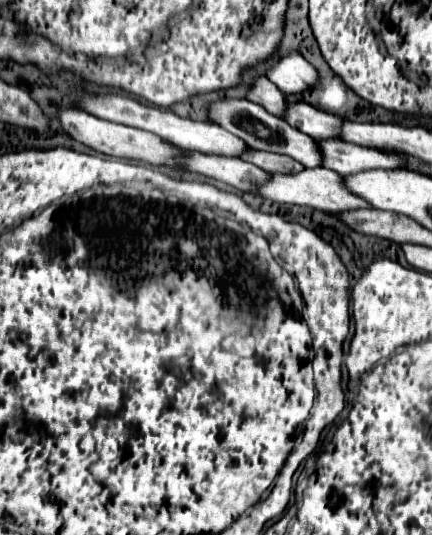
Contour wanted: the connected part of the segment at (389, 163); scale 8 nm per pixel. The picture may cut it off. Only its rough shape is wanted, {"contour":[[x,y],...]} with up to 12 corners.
{"contour":[[342,139],[316,141],[322,167],[346,177],[394,169],[400,157]]}

